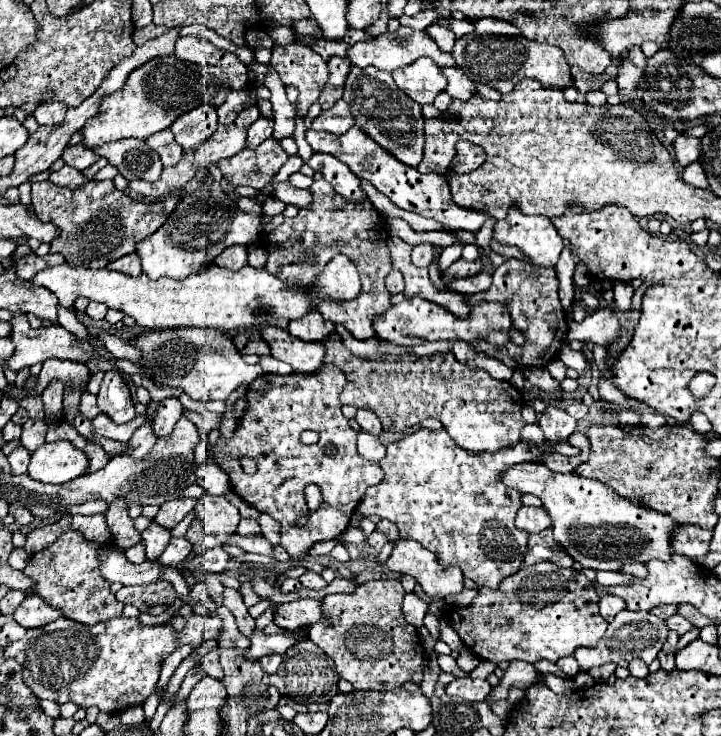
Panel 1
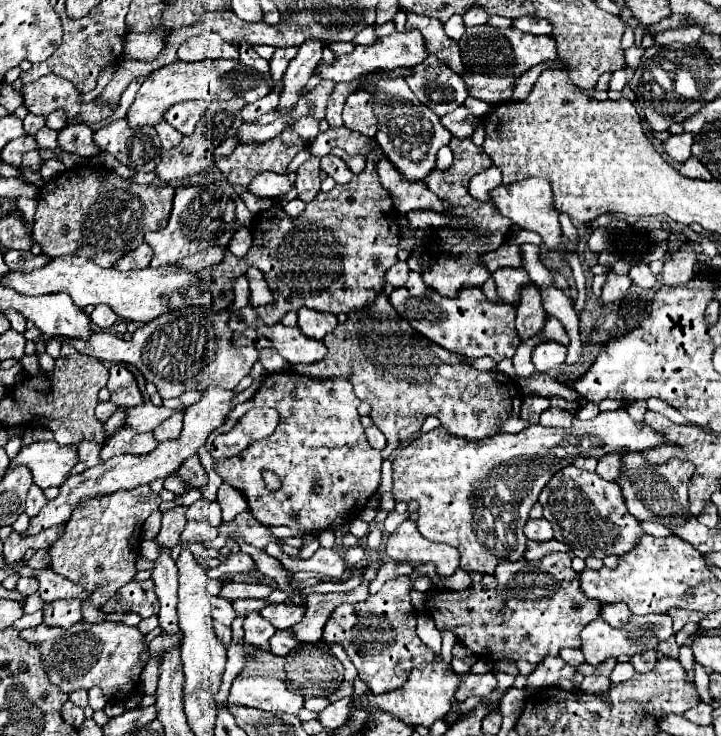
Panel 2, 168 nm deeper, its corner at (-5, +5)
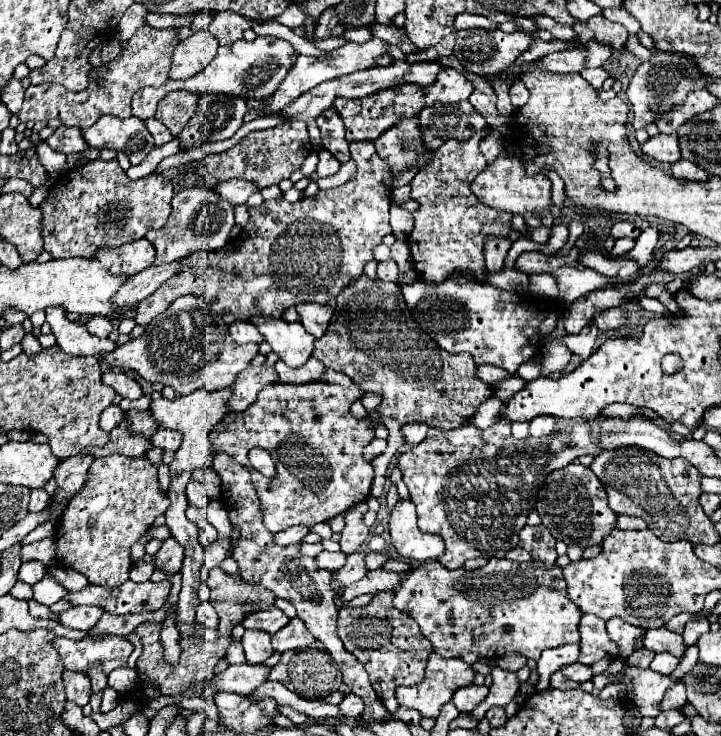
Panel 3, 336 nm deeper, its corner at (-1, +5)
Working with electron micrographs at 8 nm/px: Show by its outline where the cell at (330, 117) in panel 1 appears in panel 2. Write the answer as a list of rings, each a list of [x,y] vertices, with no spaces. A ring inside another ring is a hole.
[[[365,90],[349,94],[343,108],[343,122],[349,130],[355,130],[367,138],[375,138],[377,116],[373,112],[373,96]]]

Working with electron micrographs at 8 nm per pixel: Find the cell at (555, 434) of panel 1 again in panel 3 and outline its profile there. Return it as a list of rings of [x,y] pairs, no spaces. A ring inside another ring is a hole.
[[[537,416],[535,420],[531,420],[531,436],[549,436],[555,432],[555,424],[557,420],[553,416]]]

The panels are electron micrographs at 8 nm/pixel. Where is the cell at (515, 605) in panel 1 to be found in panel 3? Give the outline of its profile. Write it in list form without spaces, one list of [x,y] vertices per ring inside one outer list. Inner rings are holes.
[[[491,558],[483,568],[471,572],[465,572],[463,568],[447,570],[437,560],[425,562],[417,566],[411,576],[397,588],[393,606],[413,616],[423,636],[433,644],[433,651],[443,658],[459,658],[467,652],[475,652],[489,660],[497,660],[507,652],[517,652],[525,658],[539,660],[541,652],[547,648],[577,644],[577,626],[583,616],[583,612],[579,612],[579,606],[569,600],[567,584],[557,564],[551,568],[543,568],[543,564],[539,564],[537,560],[531,560],[529,564],[519,564],[507,558]]]

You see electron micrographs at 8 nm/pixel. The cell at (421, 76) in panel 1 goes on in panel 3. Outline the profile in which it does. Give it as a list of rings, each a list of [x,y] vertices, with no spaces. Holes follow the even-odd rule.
[[[443,66],[439,70],[435,84],[429,84],[423,88],[423,102],[425,106],[435,104],[437,100],[443,104],[459,104],[461,100],[469,98],[471,90],[473,86],[463,74],[459,74],[451,66]]]

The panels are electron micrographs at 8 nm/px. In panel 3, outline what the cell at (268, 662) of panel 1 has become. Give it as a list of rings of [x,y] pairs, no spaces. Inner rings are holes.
[[[293,618],[287,626],[283,626],[277,634],[271,636],[273,650],[283,654],[285,650],[303,650],[315,642],[311,632],[307,632],[305,624],[299,618]]]

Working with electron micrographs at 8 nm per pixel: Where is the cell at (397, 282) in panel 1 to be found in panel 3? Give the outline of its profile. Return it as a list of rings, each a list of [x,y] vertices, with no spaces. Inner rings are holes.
[[[387,260],[387,262],[379,262],[377,266],[377,274],[379,274],[379,280],[389,280],[389,282],[397,282],[397,276],[399,276],[399,268],[393,260]]]

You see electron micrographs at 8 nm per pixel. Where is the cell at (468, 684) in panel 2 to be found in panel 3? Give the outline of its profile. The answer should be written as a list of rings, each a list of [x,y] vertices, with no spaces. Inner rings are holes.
[[[477,684],[463,686],[453,694],[453,704],[461,712],[471,712],[487,696],[487,692],[489,692],[489,688],[485,684],[481,684],[481,686],[477,686]]]

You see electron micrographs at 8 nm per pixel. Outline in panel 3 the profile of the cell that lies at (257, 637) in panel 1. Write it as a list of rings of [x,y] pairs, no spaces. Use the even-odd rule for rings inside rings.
[[[371,570],[359,582],[343,588],[337,602],[341,606],[347,606],[353,598],[357,598],[361,594],[369,594],[369,592],[377,594],[383,590],[395,590],[399,586],[399,578],[401,578],[401,574],[393,574],[393,572],[385,572],[385,570]]]

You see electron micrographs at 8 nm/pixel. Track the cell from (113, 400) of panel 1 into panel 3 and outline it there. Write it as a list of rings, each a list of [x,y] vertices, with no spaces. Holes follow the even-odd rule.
[[[105,372],[103,374],[103,384],[111,386],[115,390],[115,394],[119,394],[123,398],[129,398],[129,400],[137,400],[137,398],[143,396],[141,386],[131,376],[127,376],[125,372]]]

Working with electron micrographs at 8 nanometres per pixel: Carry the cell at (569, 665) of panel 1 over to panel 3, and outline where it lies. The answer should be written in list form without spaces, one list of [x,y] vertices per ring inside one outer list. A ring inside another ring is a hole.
[[[571,644],[571,646],[559,646],[559,648],[551,648],[545,650],[537,662],[537,672],[539,672],[539,680],[535,684],[535,689],[539,692],[550,687],[550,677],[557,672],[561,666],[567,664],[575,664],[579,656],[579,646]]]

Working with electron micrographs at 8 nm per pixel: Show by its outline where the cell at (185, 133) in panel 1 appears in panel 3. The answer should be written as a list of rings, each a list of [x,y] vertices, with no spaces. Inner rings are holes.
[[[183,90],[171,92],[159,102],[155,118],[159,122],[163,122],[173,136],[177,136],[185,128],[187,120],[195,114],[195,108],[197,108],[197,96],[195,94],[189,94]]]

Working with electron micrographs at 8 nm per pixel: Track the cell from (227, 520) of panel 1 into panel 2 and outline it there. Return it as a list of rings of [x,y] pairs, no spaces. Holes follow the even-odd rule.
[[[249,510],[241,512],[235,522],[231,522],[231,524],[221,524],[219,532],[221,532],[223,536],[227,536],[227,538],[237,538],[237,536],[241,536],[247,544],[253,544],[255,548],[261,548],[261,550],[263,550],[269,542],[281,544],[281,538],[275,538],[269,528],[261,526],[261,524],[251,516]]]

